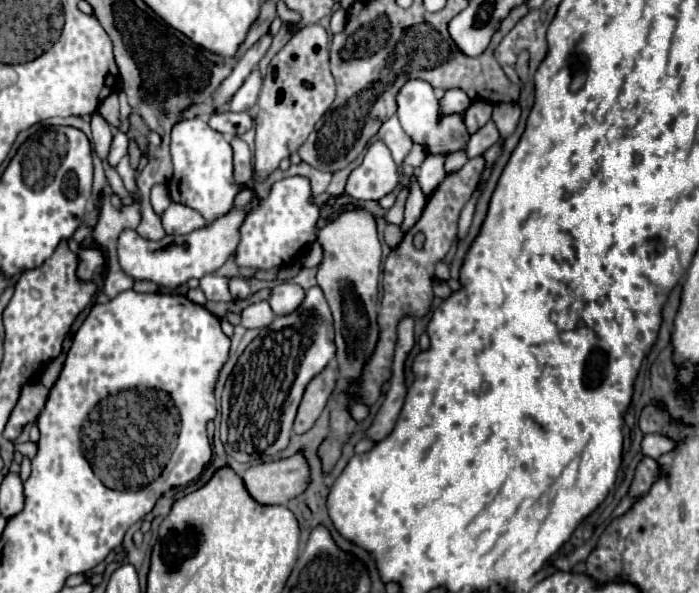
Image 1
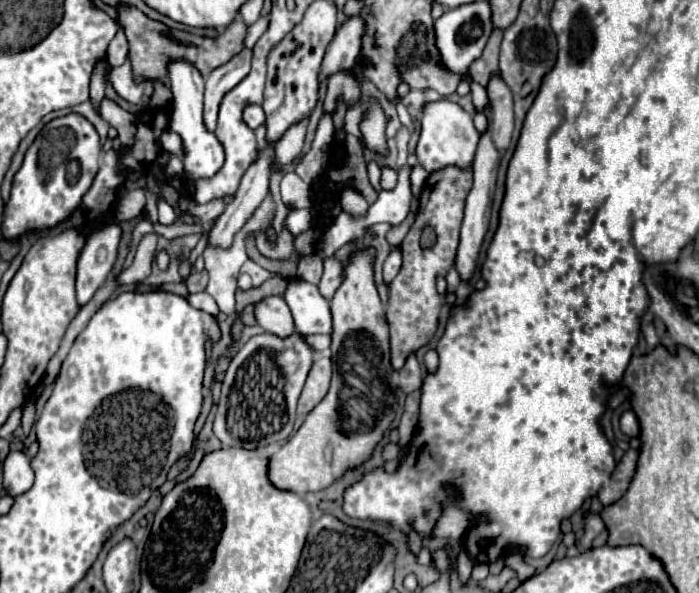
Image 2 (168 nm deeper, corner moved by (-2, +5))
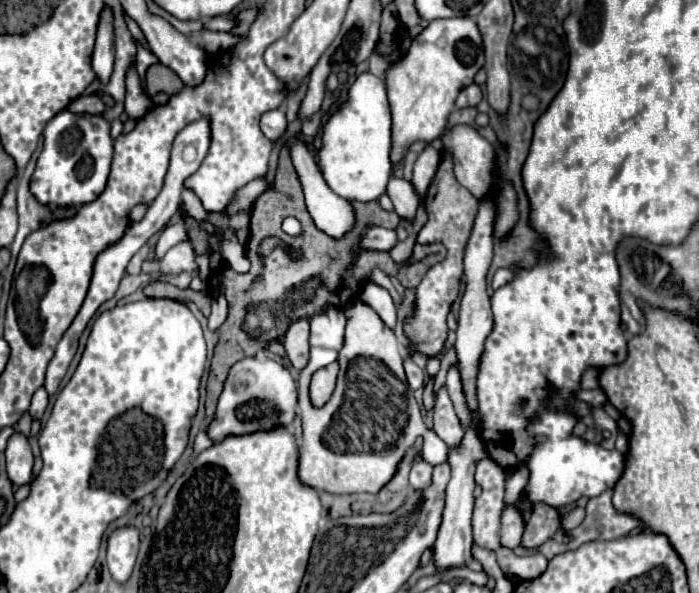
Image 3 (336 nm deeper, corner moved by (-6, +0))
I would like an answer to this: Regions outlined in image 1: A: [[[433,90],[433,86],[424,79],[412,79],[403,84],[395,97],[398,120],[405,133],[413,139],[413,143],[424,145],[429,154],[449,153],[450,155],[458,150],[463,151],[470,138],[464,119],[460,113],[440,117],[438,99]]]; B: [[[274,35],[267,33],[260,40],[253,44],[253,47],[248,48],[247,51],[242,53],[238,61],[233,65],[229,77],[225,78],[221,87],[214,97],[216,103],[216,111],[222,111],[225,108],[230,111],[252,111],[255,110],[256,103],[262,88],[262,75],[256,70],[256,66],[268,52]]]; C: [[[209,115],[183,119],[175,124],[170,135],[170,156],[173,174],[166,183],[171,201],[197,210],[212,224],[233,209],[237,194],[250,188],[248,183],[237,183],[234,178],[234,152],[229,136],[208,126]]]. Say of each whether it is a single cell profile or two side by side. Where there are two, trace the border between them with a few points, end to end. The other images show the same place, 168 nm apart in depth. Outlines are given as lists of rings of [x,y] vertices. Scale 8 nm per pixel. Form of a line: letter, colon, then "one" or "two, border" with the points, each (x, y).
A: one
B: two, border (255, 68), (232, 94), (226, 107)
C: one

